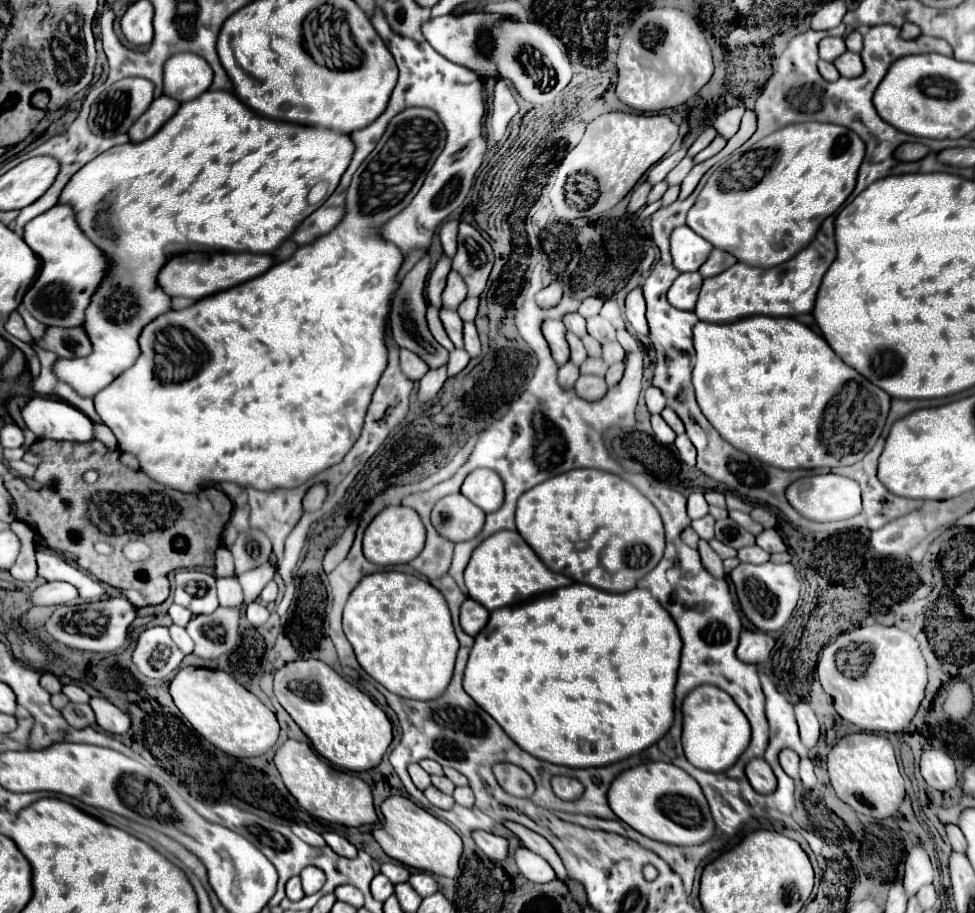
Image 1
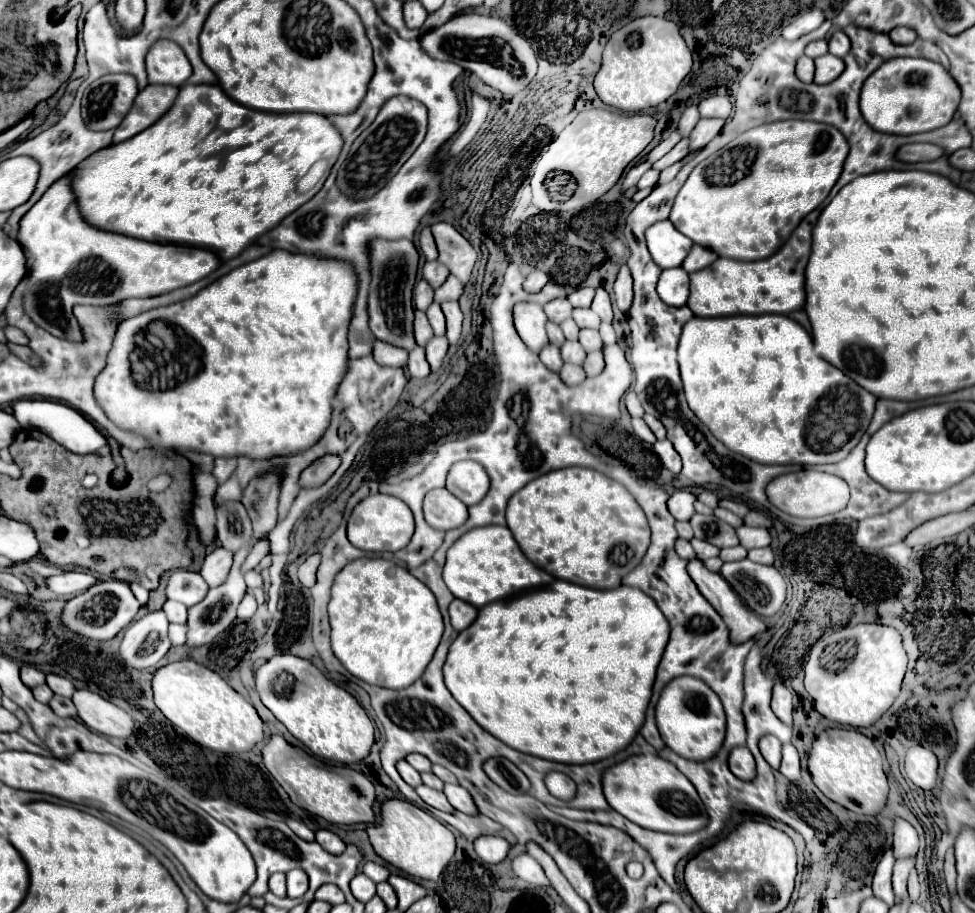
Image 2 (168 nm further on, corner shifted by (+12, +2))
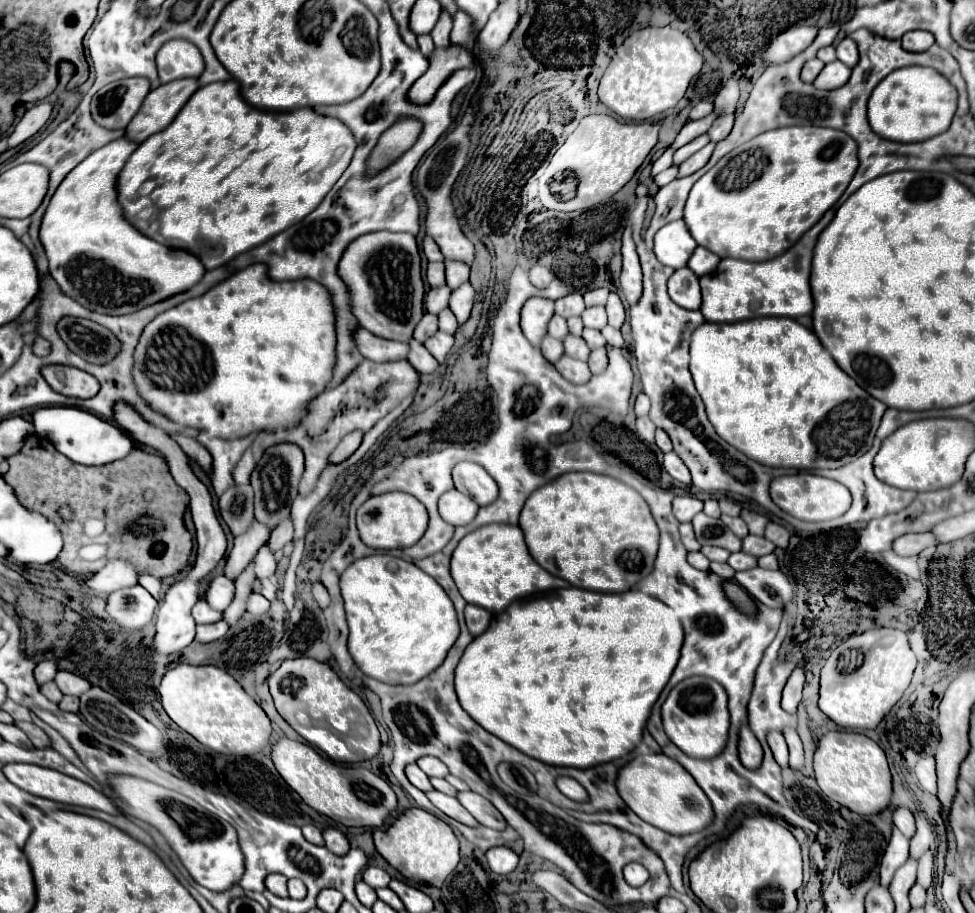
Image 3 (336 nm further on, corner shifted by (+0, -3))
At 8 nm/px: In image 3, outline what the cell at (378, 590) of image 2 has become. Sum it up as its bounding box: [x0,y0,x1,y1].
[340,554,460,684]

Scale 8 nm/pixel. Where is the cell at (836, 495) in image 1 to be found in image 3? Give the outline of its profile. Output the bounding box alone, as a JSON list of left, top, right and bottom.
[770,472,852,522]

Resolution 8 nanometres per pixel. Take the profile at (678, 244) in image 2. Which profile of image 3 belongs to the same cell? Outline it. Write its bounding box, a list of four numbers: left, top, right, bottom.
[654,220,698,270]

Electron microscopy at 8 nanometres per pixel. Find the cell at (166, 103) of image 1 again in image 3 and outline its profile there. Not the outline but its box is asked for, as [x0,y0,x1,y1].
[126,78,198,144]

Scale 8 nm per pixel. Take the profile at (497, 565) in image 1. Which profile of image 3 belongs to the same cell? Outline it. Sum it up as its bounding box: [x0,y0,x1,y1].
[450,524,570,614]

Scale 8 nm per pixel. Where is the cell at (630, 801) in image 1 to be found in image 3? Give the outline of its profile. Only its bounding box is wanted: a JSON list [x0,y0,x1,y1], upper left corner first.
[616,754,714,834]

